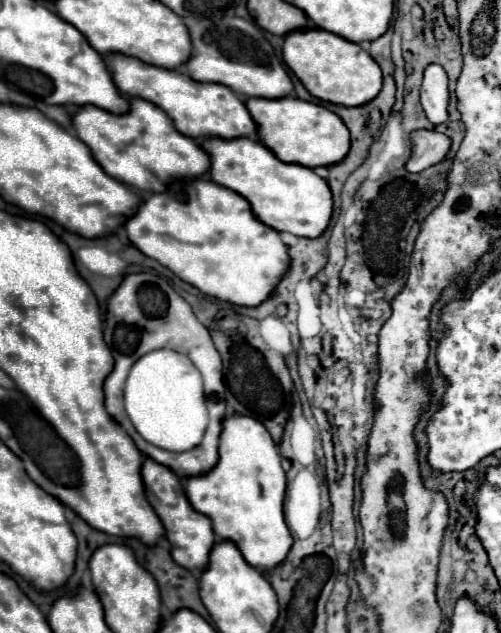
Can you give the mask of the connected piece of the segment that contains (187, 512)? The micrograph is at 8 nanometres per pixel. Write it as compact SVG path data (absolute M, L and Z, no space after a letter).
M146 459L142 467L142 479L146 483L146 497L150 499L154 511L158 513L164 529L166 529L166 539L170 541L170 553L176 563L180 563L188 571L204 571L208 567L208 555L210 549L214 547L214 531L212 531L212 521L206 515L200 515L190 503L184 493L182 481L174 471L168 467Z

